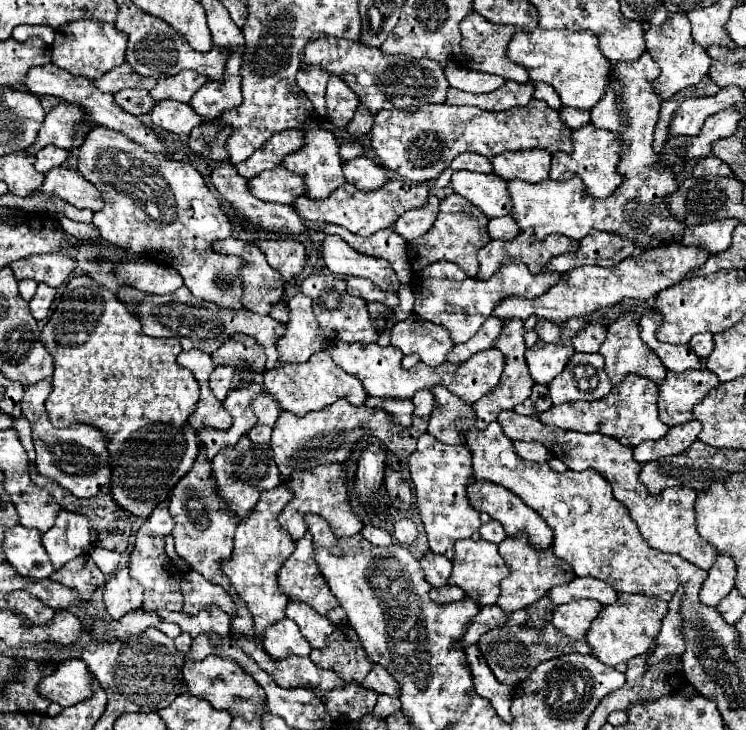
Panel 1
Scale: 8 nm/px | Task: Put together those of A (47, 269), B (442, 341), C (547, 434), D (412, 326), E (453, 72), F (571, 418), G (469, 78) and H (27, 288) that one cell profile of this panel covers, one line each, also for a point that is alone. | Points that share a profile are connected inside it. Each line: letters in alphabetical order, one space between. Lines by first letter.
A
B D
C
E G
F
H

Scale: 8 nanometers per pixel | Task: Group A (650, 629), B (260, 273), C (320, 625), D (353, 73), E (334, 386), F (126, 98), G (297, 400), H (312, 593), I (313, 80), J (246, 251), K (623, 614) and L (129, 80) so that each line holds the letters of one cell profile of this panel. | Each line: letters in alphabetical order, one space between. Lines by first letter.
A K
B J
C
D
E G
F
H
I
L

